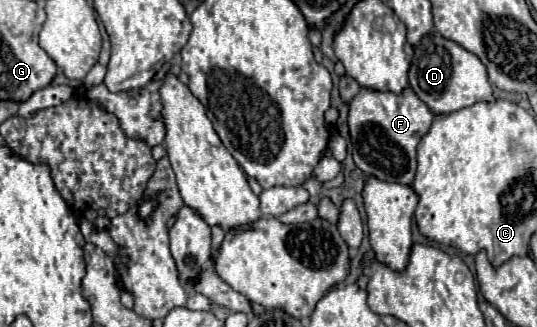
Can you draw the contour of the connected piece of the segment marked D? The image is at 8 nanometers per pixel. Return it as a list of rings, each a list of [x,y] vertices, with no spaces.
[[[432,30],[426,34],[416,46],[414,56],[408,70],[408,82],[418,94],[418,98],[434,112],[434,114],[450,114],[464,106],[472,106],[476,102],[492,100],[492,84],[486,74],[486,66],[462,48],[460,44],[446,40],[440,32]]]

